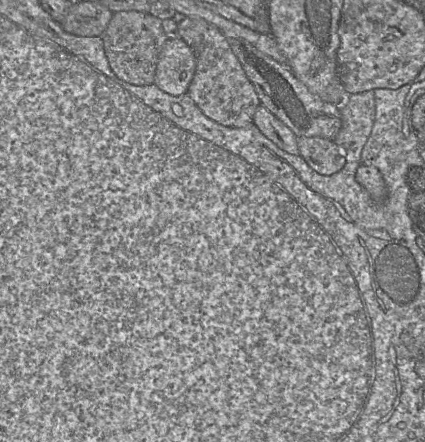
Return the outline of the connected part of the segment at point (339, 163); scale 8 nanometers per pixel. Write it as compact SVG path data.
M298 137L299 155L317 173L330 176L345 165L343 151L332 140L322 137Z

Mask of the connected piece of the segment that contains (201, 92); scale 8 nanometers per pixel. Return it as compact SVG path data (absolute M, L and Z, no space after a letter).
M185 17L178 25L179 38L193 50L196 71L187 94L202 113L228 127L241 128L253 123L260 100L224 34L214 25L198 17Z

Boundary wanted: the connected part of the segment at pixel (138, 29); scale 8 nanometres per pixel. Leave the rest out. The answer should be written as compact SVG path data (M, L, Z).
M121 11L113 14L101 38L109 66L119 79L138 86L154 83L159 55L168 40L162 21L146 12Z

